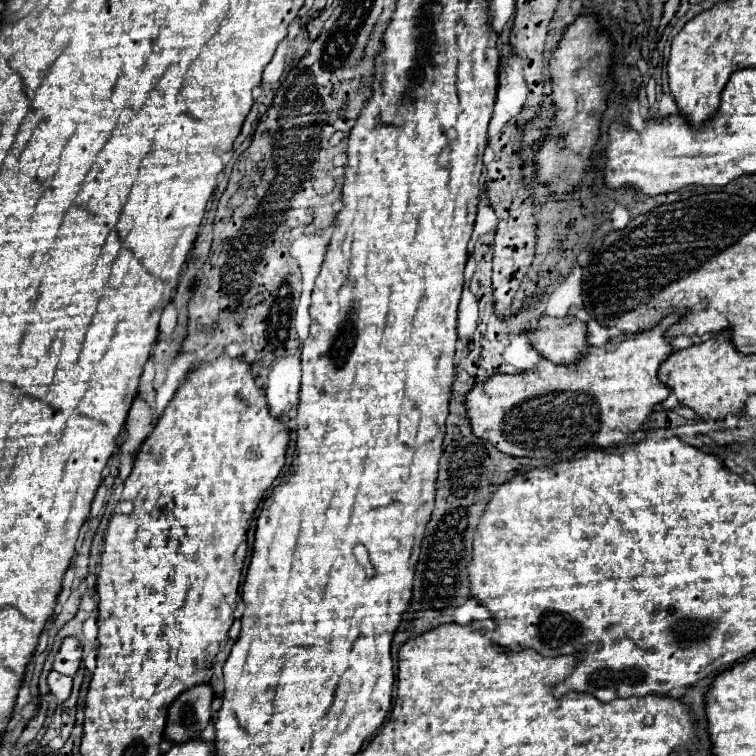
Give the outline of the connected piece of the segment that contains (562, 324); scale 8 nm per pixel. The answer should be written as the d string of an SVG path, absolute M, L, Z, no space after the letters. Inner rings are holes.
M544 316L530 328L538 352L554 364L576 364L588 350L588 326L578 318Z

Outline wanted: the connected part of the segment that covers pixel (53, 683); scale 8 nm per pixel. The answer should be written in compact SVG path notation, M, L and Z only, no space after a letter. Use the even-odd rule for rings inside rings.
M52 670L46 680L48 680L50 692L54 694L54 698L56 698L58 702L64 702L64 700L70 696L70 690L72 690L72 678L70 678L70 676L64 676L64 674Z

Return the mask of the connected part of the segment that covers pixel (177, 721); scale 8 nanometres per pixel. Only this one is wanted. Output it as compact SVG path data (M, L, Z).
M198 684L198 686L188 688L186 692L182 692L182 694L170 704L164 736L170 738L172 742L186 742L186 740L190 740L190 738L198 738L200 732L206 728L208 720L212 718L212 708L210 708L212 700L214 700L214 692L212 692L212 686L210 686L210 684Z

